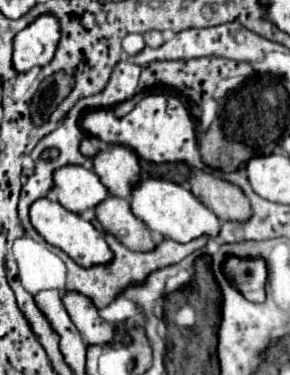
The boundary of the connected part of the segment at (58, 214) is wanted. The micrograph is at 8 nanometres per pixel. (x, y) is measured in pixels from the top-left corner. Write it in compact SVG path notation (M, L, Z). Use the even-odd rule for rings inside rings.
M41 197L39 201L33 201L33 205L29 209L29 217L31 217L31 223L33 223L35 231L49 245L59 247L61 251L65 251L81 267L91 267L91 265L99 265L99 263L111 261L113 253L111 253L109 245L105 243L103 233L97 231L89 221L81 219L77 213L71 213L65 207L61 207L57 201L51 201L49 197Z

